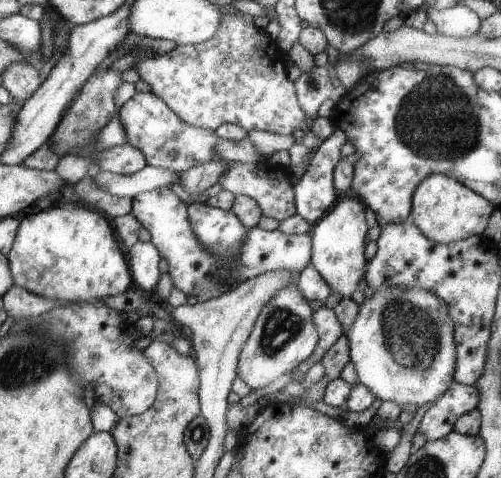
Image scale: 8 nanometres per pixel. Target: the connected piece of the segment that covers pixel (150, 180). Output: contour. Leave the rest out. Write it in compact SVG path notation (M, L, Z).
M157 166L144 167L144 170L133 175L119 175L100 171L93 183L101 190L112 196L136 198L140 193L169 188L180 181L184 172L172 172Z

